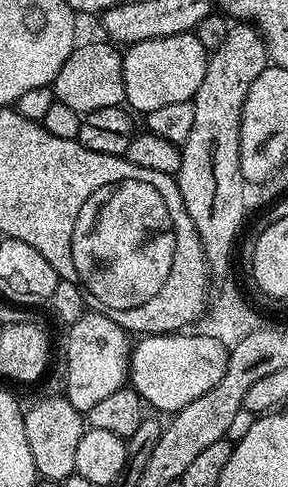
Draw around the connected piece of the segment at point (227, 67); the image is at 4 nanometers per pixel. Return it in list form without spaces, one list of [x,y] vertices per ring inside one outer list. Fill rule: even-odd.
[[[251,23],[234,24],[223,45],[210,54],[207,73],[204,74],[203,82],[199,85],[192,100],[195,105],[194,124],[187,141],[180,146],[180,165],[175,178],[188,215],[199,233],[205,257],[213,265],[228,261],[245,217],[247,184],[242,177],[241,154],[239,153],[242,111],[252,82],[268,65],[268,46],[265,44],[264,36],[260,30]]]

